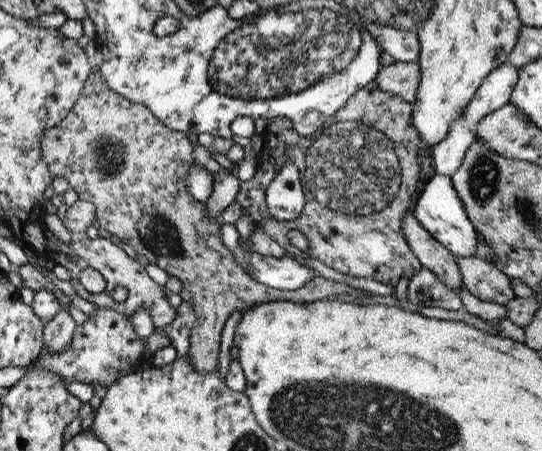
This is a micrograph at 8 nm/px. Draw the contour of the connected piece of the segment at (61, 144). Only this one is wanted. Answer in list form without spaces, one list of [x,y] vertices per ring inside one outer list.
[[[92,65],[87,78],[85,79],[83,88],[75,101],[75,105],[71,107],[70,111],[63,117],[63,120],[54,126],[53,128],[48,128],[44,133],[41,141],[41,150],[42,150],[42,159],[47,164],[49,172],[52,174],[53,178],[62,177],[68,181],[68,186],[71,186],[73,190],[77,193],[77,196],[81,200],[86,200],[93,203],[93,206],[96,208],[95,219],[100,225],[104,227],[107,232],[110,232],[112,235],[115,234],[121,242],[131,246],[135,250],[137,256],[145,256],[149,262],[154,262],[157,260],[157,255],[162,255],[167,257],[167,260],[173,264],[173,266],[186,266],[185,268],[163,268],[163,270],[169,275],[174,276],[182,284],[182,289],[187,290],[189,294],[193,297],[192,302],[189,303],[193,307],[193,312],[197,316],[197,323],[193,326],[193,329],[189,332],[188,337],[188,358],[189,365],[193,367],[193,371],[201,373],[201,375],[207,375],[207,373],[213,373],[215,368],[218,366],[217,353],[219,352],[220,344],[220,334],[223,332],[223,327],[226,320],[235,312],[242,311],[249,308],[252,304],[259,303],[269,303],[275,301],[288,301],[291,303],[309,303],[314,301],[319,301],[319,299],[329,298],[331,296],[337,296],[346,292],[351,294],[354,297],[359,297],[365,294],[371,295],[369,293],[359,291],[359,289],[351,289],[343,283],[335,283],[334,280],[330,278],[323,278],[322,276],[314,275],[313,278],[310,278],[309,282],[305,283],[305,286],[299,287],[297,290],[277,290],[269,288],[268,286],[259,284],[257,281],[254,281],[251,276],[247,274],[239,265],[238,262],[232,257],[230,250],[222,243],[220,239],[220,220],[215,217],[210,217],[206,211],[206,204],[200,203],[198,200],[195,200],[191,194],[188,193],[188,188],[186,187],[186,176],[189,172],[189,169],[192,167],[192,148],[191,142],[187,139],[187,136],[183,133],[176,132],[167,128],[151,111],[147,108],[137,105],[125,98],[115,94],[112,90],[109,90],[102,81],[100,72],[97,69],[97,66]]]

